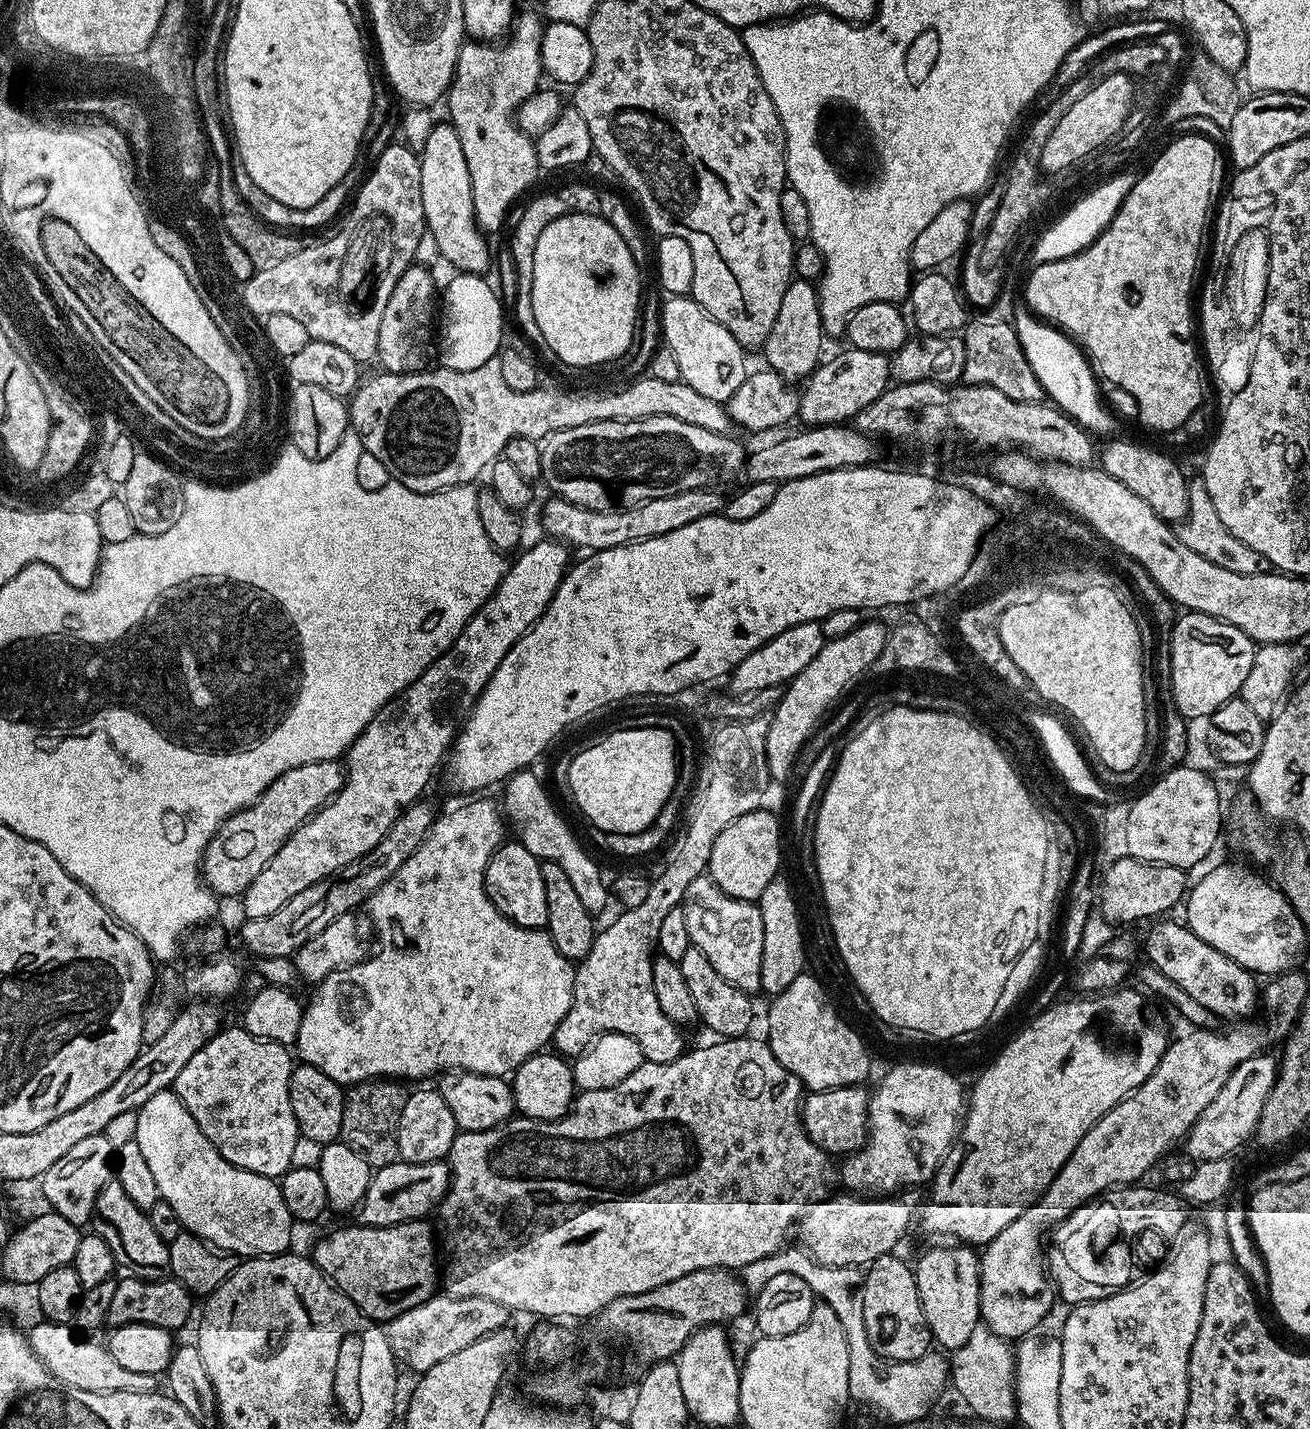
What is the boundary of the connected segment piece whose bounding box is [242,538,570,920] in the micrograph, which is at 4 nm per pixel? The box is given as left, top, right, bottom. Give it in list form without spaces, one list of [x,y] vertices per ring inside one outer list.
[[[551,538],[543,539],[530,545],[528,549],[525,547],[515,557],[517,560],[513,559],[509,563],[508,570],[500,579],[500,585],[496,587],[494,594],[475,612],[470,622],[466,622],[462,634],[458,634],[450,650],[438,657],[413,684],[392,697],[392,701],[382,706],[378,714],[374,714],[371,722],[364,727],[363,734],[350,745],[343,757],[344,785],[339,794],[318,809],[285,842],[282,850],[278,850],[278,854],[274,854],[274,858],[266,862],[262,874],[258,874],[258,878],[254,878],[254,882],[250,882],[250,886],[242,893],[245,912],[243,915],[247,919],[266,918],[266,914],[274,914],[278,906],[286,906],[286,902],[290,902],[294,894],[302,894],[306,886],[314,886],[314,882],[333,876],[342,866],[374,850],[374,846],[382,842],[382,838],[390,830],[392,823],[400,817],[400,813],[425,795],[424,787],[431,782],[436,767],[439,764],[441,767],[442,761],[447,757],[464,721],[468,719],[472,707],[476,704],[476,699],[490,682],[494,670],[498,670],[502,658],[506,658],[510,649],[546,611],[558,586],[564,581],[564,574],[570,567],[569,545]]]

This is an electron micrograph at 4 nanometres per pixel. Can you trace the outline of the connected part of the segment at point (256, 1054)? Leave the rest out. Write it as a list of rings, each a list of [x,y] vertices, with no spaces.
[[[242,1026],[227,1028],[217,1032],[213,1040],[206,1042],[206,1046],[202,1046],[202,1050],[198,1050],[186,1066],[182,1066],[182,1074],[178,1074],[174,1091],[186,1110],[190,1110],[194,1122],[198,1122],[198,1130],[206,1134],[208,1141],[218,1150],[218,1154],[222,1154],[222,1158],[226,1158],[226,1162],[259,1176],[279,1178],[292,1167],[290,1157],[294,1142],[301,1135],[288,1093],[294,1067],[293,1053],[285,1045],[250,1034]]]

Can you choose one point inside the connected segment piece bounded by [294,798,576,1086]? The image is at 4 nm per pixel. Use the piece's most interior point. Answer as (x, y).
(455, 985)

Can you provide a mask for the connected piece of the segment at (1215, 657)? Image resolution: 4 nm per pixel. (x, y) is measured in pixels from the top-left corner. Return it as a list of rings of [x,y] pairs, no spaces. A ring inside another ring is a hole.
[[[1185,611],[1172,628],[1172,700],[1175,711],[1189,721],[1203,721],[1222,702],[1239,693],[1250,666],[1254,666],[1257,645],[1238,626],[1230,626],[1201,612]]]

